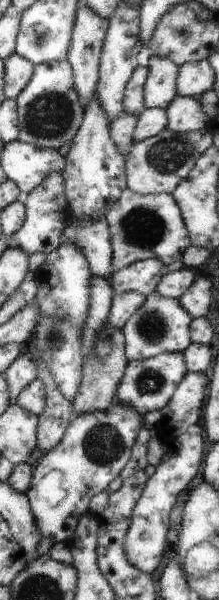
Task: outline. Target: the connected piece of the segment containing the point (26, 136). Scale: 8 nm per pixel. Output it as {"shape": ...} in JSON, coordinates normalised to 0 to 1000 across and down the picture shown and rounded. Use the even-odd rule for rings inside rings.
{"shape":[[[320,100],[164,110],[164,123],[82,163],[91,233],[187,247],[274,250],[297,237],[338,237],[384,208],[393,182],[352,150],[347,123]]]}

